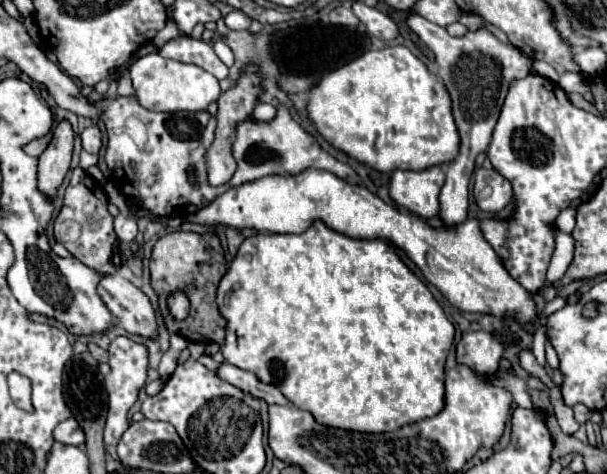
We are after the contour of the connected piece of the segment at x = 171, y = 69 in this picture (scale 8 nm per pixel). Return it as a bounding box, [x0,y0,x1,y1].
[130,53,220,111]

